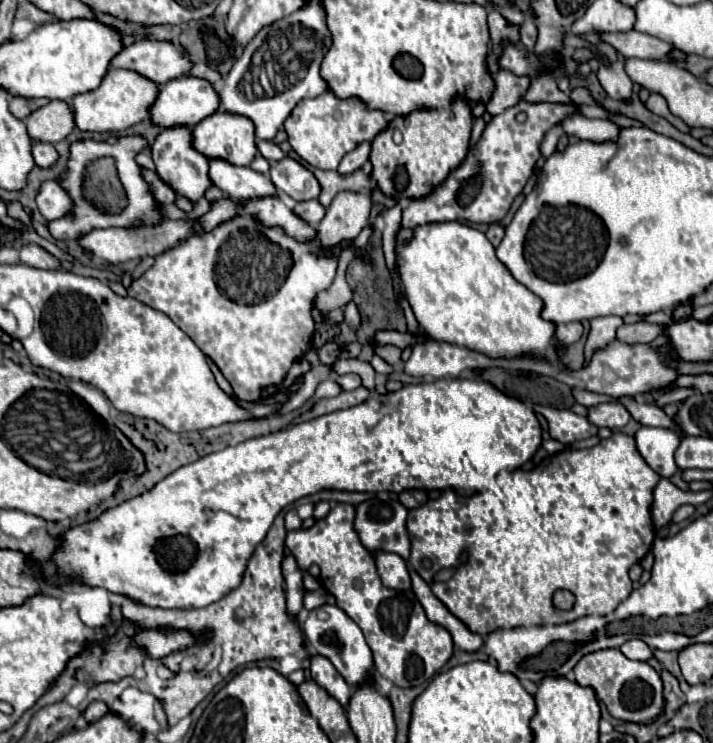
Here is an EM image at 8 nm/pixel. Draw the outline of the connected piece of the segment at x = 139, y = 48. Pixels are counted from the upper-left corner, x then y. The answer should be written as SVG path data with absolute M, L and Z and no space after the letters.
M154 38L138 40L112 58L112 66L134 70L158 86L188 74L194 62L176 42L160 42Z

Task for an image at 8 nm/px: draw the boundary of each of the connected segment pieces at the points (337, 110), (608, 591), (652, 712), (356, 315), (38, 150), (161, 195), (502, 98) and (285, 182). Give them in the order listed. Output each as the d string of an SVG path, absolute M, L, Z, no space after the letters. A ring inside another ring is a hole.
M326 90L316 98L300 100L284 122L284 128L288 132L288 142L294 148L294 152L310 166L322 170L336 170L346 152L354 150L364 140L370 142L386 126L388 120L384 118L384 112L368 110L360 100L354 98L340 100L330 90Z
M614 432L610 438L598 442L598 446L586 448L586 450L562 450L554 456L548 456L530 472L514 470L504 486L498 486L496 490L482 490L472 496L460 496L452 490L444 490L440 498L426 502L420 508L414 508L408 512L408 534L410 534L410 566L432 586L434 594L444 602L444 606L458 616L472 632L486 636L496 628L518 628L518 626L546 626L546 624L564 624L572 622L576 618L588 616L588 614L610 614L628 594L632 592L632 582L628 578L628 568L636 564L644 554L650 550L654 540L654 524L650 518L650 504L652 504L652 490L660 476L644 462L640 452L636 450L636 442L632 436L626 436L622 432ZM468 552L468 562L460 564L460 554ZM422 560L430 560L430 568L422 566ZM556 590L570 590L576 598L574 606L570 610L558 610L552 604L552 596Z
M596 650L596 654L586 654L576 664L576 682L582 686L592 686L596 690L596 696L608 706L610 714L618 720L636 722L636 724L648 724L656 720L656 716L664 708L662 698L662 680L656 674L656 670L646 662L634 662L628 660L620 650ZM610 680L612 686L604 688L604 682Z
M348 302L346 310L344 310L344 324L354 326L354 328L360 328L362 322L364 322L364 318L360 318L360 312L356 310L356 304L354 302Z
M32 142L32 156L34 156L34 162L42 168L52 166L58 158L54 146L50 146L48 142Z
M146 168L142 172L144 172L144 178L150 184L150 190L154 192L154 198L158 200L158 204L170 204L170 202L174 202L174 190L168 184L164 184L154 172L150 172Z
M500 70L494 76L494 92L486 102L486 110L494 116L514 106L528 90L530 78L516 78L516 74L508 74L508 70Z
M284 156L280 162L276 162L270 168L270 178L278 190L288 194L296 202L304 202L320 196L320 184L316 176L290 156Z

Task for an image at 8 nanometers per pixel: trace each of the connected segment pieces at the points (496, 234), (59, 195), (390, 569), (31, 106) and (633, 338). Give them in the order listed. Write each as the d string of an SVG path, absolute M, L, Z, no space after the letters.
M490 224L485 234L488 240L490 240L492 245L496 248L504 237L504 228L502 228L500 224Z
M46 180L36 194L36 206L46 220L54 220L70 212L72 200L64 190L52 188L52 180Z
M376 552L374 554L378 576L386 588L394 590L408 590L410 588L410 574L406 560L392 552Z
M8 98L8 100L10 100L10 112L20 120L26 120L34 110L46 104L44 98Z
M638 322L638 324L624 324L618 330L618 336L626 338L626 342L630 342L630 344L636 344L636 342L652 342L660 332L662 332L660 324Z

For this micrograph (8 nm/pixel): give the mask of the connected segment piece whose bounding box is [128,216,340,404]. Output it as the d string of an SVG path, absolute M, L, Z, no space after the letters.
M238 216L208 234L190 236L176 248L156 256L154 266L130 284L128 296L168 314L196 346L218 364L240 400L260 404L260 388L282 384L290 366L312 346L314 318L310 316L310 308L314 296L332 284L338 254L340 252L334 252L332 258L318 258L316 252L312 252L312 242L296 242L278 228L264 228L248 216Z

